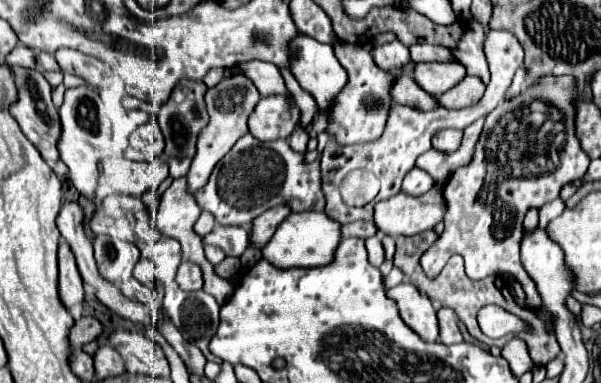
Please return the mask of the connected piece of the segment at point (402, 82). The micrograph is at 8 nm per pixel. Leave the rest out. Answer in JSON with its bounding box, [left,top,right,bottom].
[393,74,437,110]

